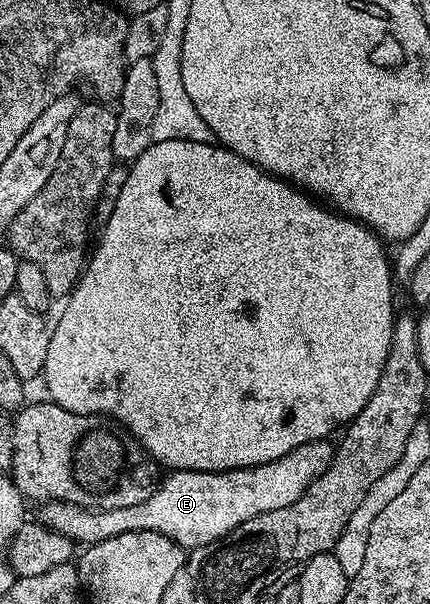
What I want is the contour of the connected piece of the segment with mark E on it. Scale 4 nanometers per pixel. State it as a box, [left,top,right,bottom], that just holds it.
[38,439,336,550]

